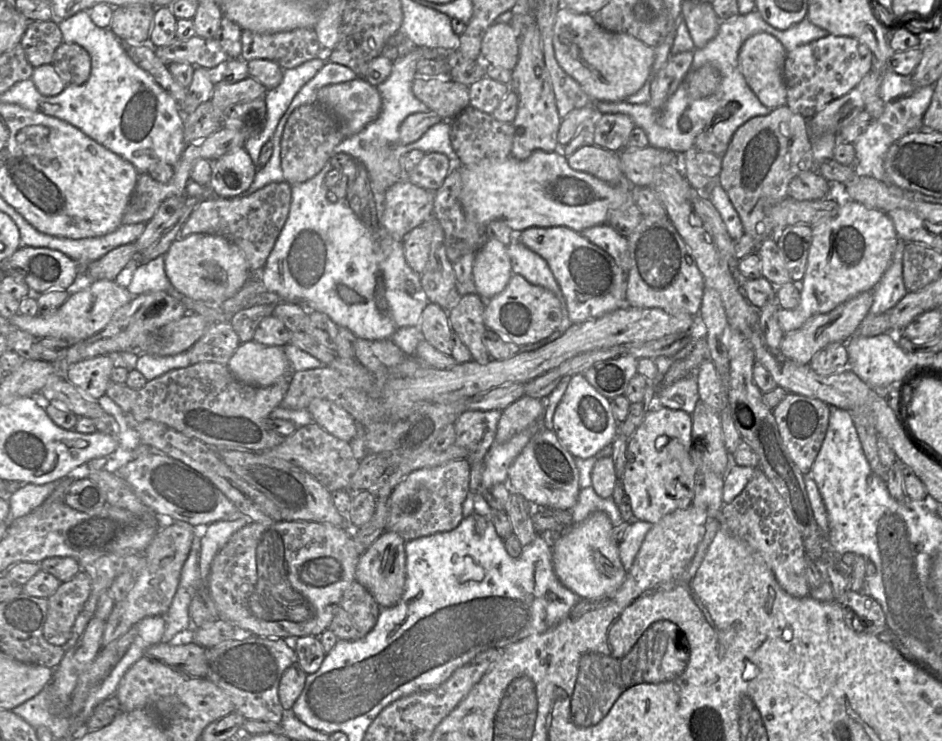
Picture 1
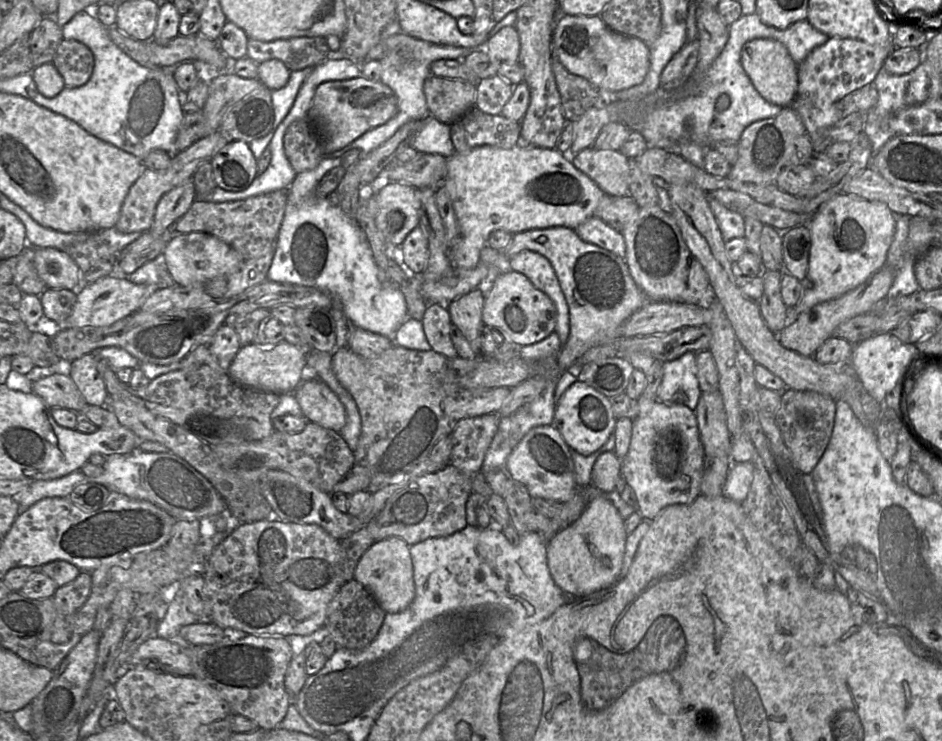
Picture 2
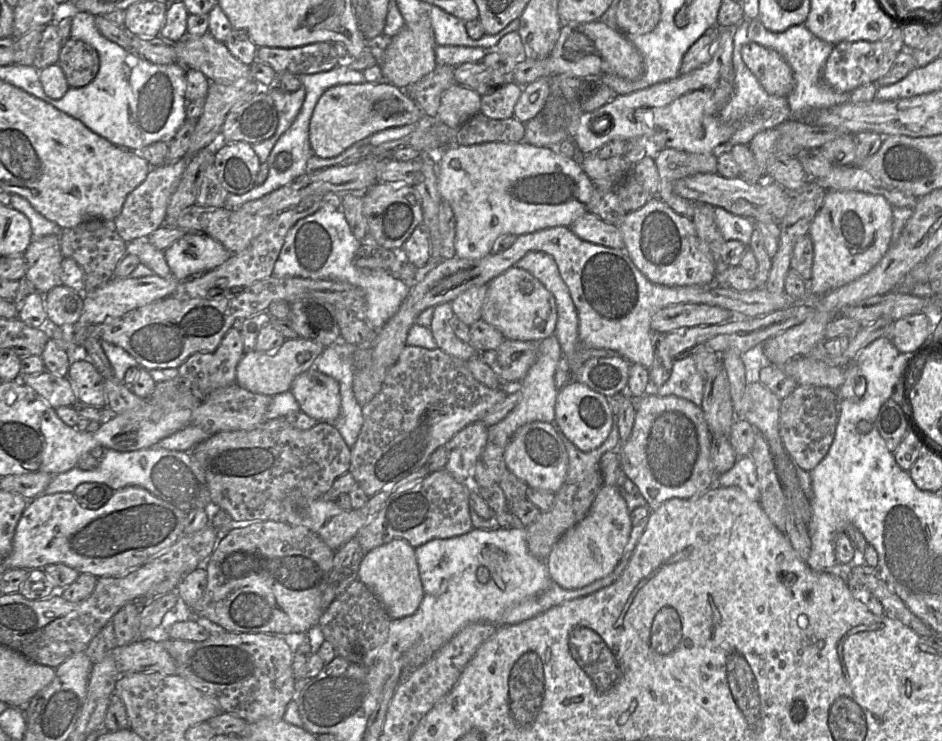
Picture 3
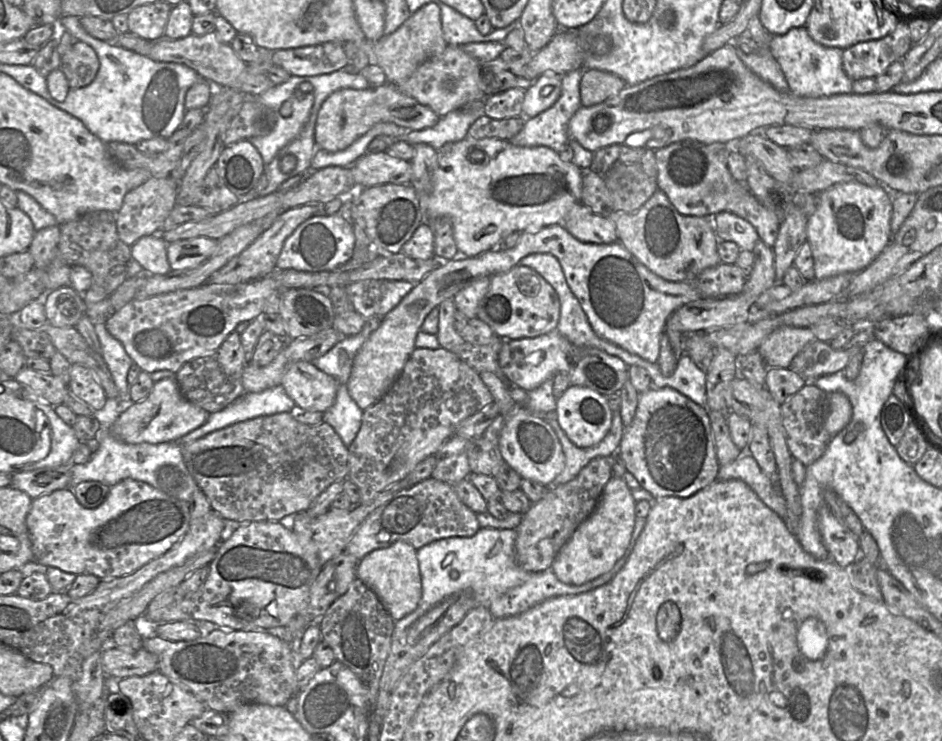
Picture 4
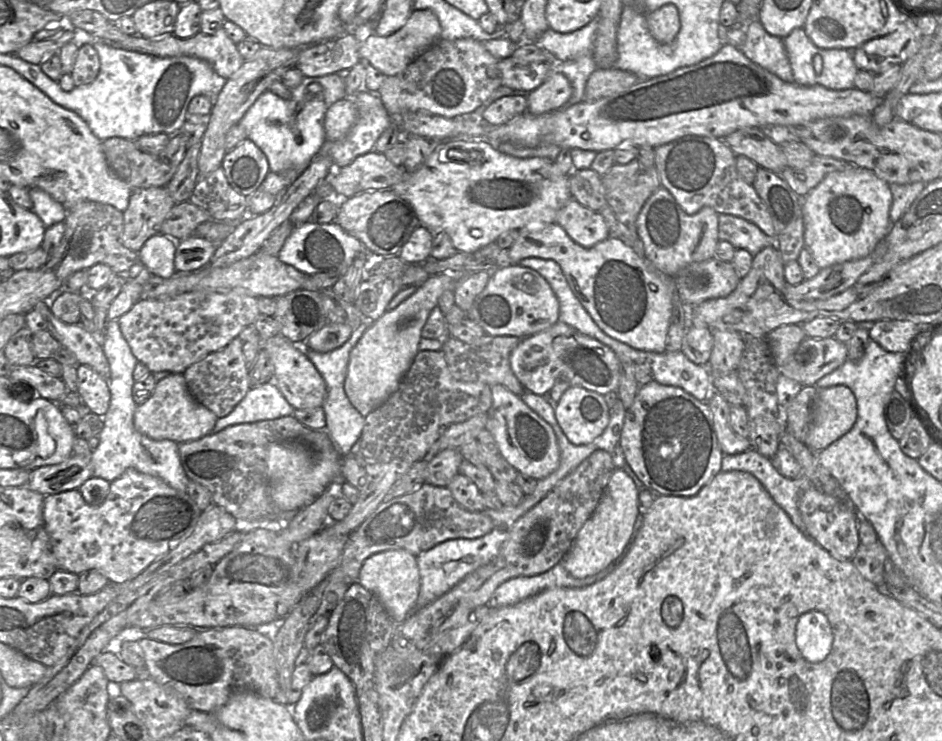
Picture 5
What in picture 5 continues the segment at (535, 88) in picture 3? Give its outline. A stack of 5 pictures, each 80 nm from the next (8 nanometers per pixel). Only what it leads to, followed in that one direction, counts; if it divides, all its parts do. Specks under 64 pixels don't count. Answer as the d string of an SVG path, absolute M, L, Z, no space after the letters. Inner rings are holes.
M551 71L538 87L527 94L527 112L539 115L563 108L572 92L568 78L561 72Z

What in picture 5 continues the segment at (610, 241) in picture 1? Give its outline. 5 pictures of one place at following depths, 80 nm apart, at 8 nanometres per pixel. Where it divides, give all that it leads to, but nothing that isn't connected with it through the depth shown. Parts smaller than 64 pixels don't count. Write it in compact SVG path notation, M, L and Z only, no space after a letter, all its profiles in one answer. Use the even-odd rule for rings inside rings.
M571 198L557 213L555 222L584 248L591 248L609 237L605 219Z

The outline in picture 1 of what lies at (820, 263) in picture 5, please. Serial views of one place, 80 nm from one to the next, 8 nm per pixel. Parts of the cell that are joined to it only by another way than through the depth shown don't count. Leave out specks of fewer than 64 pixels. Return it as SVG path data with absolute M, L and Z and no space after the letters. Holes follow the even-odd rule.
M841 198L835 216L819 221L812 227L805 274L799 282L800 301L794 309L779 308L777 319L785 333L800 328L809 318L832 311L845 301L866 291L872 291L888 268L899 237L888 214L882 210L868 208L851 199Z

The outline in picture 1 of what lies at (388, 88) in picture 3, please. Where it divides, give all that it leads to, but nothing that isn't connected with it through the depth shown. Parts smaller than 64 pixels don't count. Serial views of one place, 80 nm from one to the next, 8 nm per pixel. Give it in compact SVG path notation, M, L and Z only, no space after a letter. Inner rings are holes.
M364 78L322 87L317 103L336 116L345 137L359 133L373 122L382 106L378 89Z

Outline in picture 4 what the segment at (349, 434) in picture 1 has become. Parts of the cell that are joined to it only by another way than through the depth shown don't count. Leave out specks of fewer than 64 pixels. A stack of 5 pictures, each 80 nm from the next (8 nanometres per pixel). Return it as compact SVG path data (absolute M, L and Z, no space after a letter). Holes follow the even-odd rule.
M306 361L289 364L281 382L296 406L321 413L334 405L339 385L336 378Z

